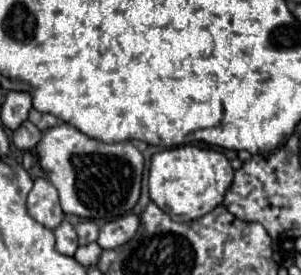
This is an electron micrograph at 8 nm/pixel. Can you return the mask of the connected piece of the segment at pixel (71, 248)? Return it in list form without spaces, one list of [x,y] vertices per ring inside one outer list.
[[[64,221],[58,229],[54,229],[54,235],[56,235],[56,251],[60,251],[62,255],[74,255],[76,249],[78,249],[78,235],[76,235],[76,229]]]

